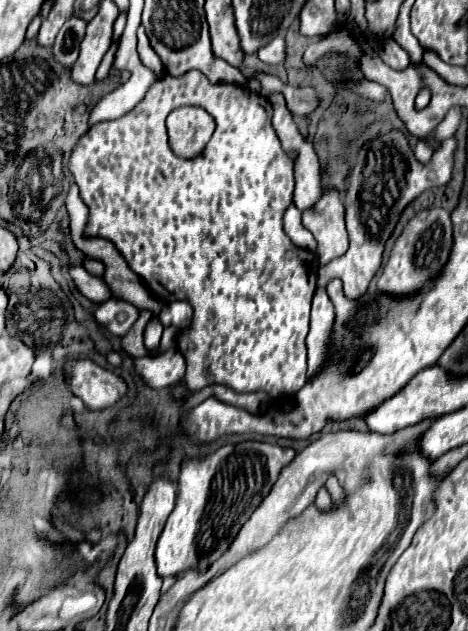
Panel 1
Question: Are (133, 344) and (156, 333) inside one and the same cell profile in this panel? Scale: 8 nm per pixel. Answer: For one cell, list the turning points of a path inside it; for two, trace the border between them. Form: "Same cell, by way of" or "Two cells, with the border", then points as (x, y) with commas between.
Two cells, with the border (153, 353), (149, 351), (146, 348), (146, 345), (144, 344), (144, 330), (146, 329), (146, 324), (148, 324), (149, 320), (154, 318)

